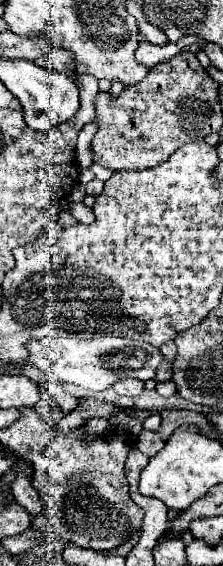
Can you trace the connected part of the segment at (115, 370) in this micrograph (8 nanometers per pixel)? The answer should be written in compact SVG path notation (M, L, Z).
M43 338L27 342L27 364L51 374L55 380L65 384L75 384L91 392L101 392L113 386L123 378L151 380L155 376L155 368L161 364L163 356L159 350L143 340L127 340L127 338Z

